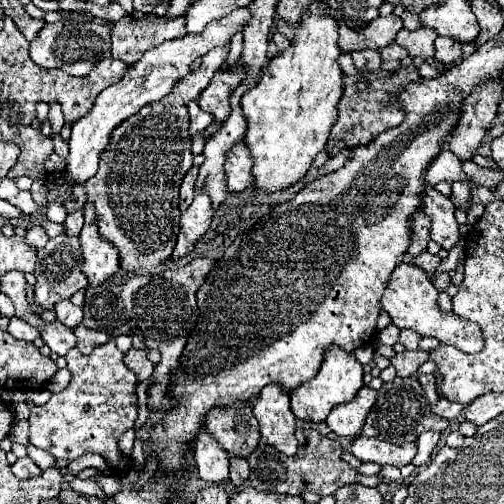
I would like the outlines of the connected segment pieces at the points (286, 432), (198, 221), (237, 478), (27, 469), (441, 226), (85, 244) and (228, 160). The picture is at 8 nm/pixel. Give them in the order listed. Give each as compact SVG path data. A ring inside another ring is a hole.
M277 384L265 386L253 404L253 414L259 420L261 436L267 440L267 444L287 456L295 456L297 426L289 408L289 394Z
M205 192L195 194L193 204L181 216L181 224L179 224L181 230L179 230L177 246L171 254L171 260L185 258L195 250L201 236L209 230L211 216L213 216L213 210L209 204L209 196L205 196Z
M231 458L231 484L233 486L243 486L243 482L249 478L249 464L247 460L237 460Z
M29 456L19 458L19 460L11 466L11 470L13 470L13 474L15 474L17 478L35 478L35 476L39 476L39 474L43 472Z
M427 186L421 210L431 218L431 240L445 250L451 250L459 240L459 224L453 216L455 206L451 198L435 192L433 186Z
M85 204L83 214L85 214L85 224L79 234L81 252L83 252L81 270L89 280L89 288L95 288L119 270L119 252L117 248L101 240L97 230L97 218L91 204Z
M235 144L225 156L225 176L229 192L251 188L251 156L245 144Z

